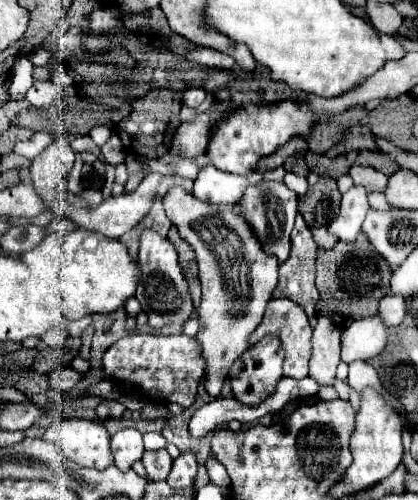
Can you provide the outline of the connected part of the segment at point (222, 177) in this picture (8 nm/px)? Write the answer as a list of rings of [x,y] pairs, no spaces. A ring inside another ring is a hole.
[[[207,165],[199,171],[199,177],[195,179],[193,195],[207,203],[235,203],[245,195],[245,189],[249,185],[255,185],[261,179],[263,179],[261,173],[251,173],[243,177]]]

